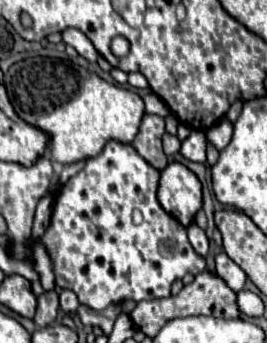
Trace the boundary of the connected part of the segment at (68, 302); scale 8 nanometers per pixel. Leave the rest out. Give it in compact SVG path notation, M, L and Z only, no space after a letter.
M62 290L62 292L60 292L60 308L62 308L66 314L68 314L68 312L76 312L78 306L80 306L80 302L78 302L78 298L76 298L76 294L74 294L72 290Z

